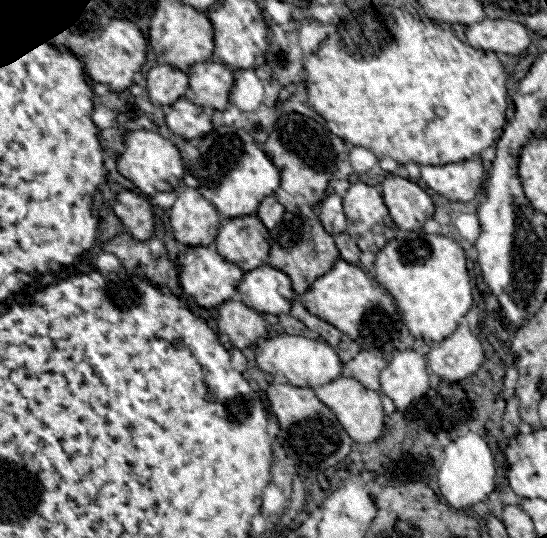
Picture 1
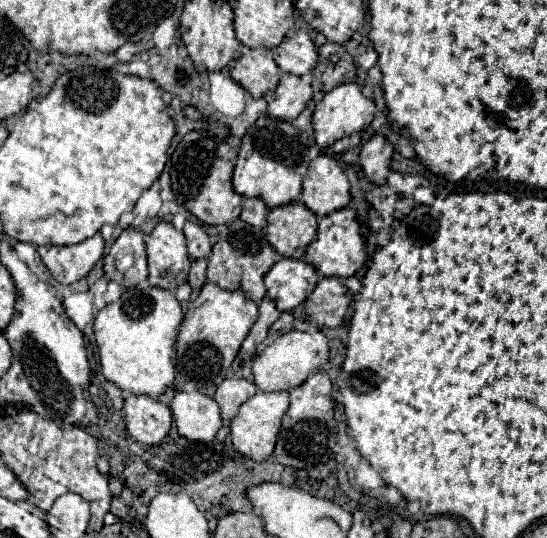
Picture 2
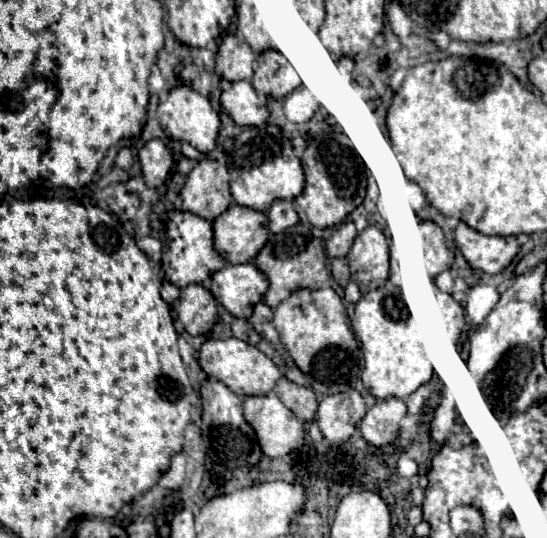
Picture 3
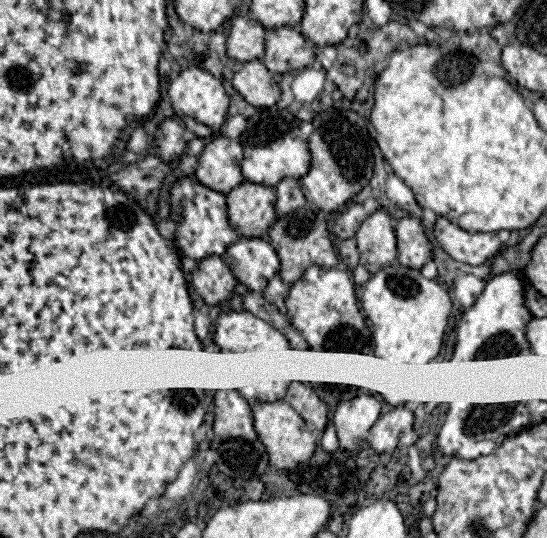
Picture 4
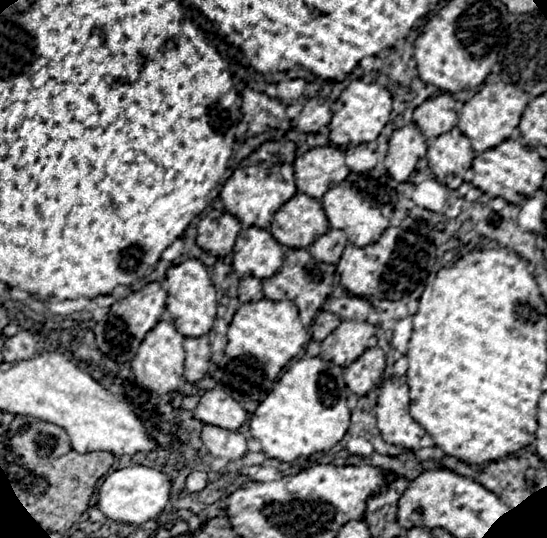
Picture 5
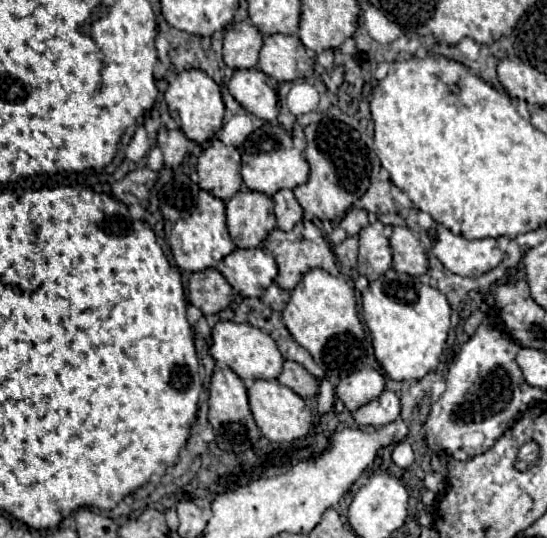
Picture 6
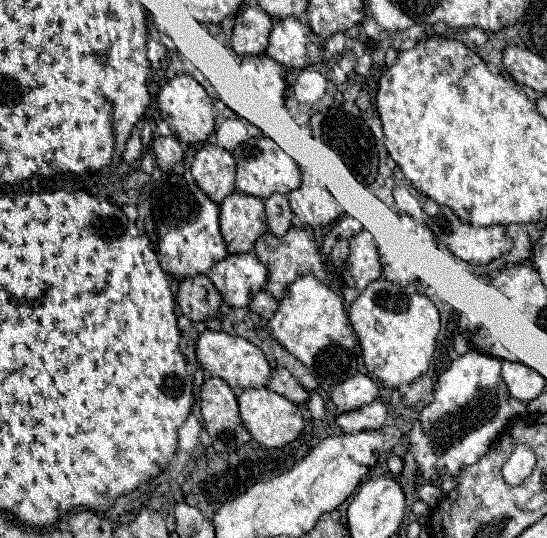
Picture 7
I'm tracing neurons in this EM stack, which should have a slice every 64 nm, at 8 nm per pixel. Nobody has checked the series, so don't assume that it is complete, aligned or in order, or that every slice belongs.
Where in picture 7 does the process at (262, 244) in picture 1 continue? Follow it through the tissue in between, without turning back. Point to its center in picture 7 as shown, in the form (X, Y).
(242, 220)

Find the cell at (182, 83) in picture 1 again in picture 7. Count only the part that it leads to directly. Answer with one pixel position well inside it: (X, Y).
(251, 34)

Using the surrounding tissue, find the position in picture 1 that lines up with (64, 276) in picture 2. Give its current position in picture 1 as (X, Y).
(467, 190)

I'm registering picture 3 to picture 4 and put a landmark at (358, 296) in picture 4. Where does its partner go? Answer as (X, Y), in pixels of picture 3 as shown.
(347, 313)

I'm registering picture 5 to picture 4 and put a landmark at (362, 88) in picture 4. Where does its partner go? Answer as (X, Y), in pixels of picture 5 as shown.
(458, 247)

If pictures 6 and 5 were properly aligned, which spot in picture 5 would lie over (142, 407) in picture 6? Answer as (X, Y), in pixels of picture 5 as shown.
(85, 242)

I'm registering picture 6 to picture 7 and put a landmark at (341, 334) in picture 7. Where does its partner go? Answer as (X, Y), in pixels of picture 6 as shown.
(351, 323)

